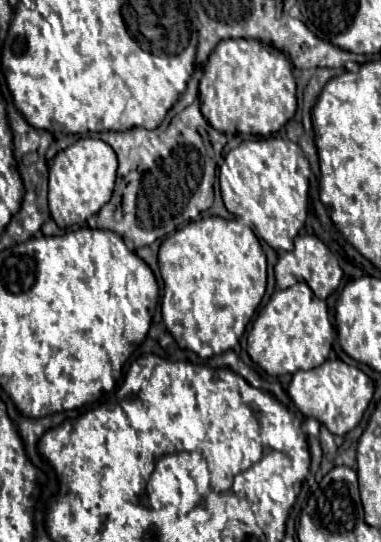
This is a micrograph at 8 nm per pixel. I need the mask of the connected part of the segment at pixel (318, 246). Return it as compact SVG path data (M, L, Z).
M298 236L294 239L294 249L279 256L274 268L276 285L280 289L293 286L296 282L308 282L312 292L318 298L326 300L341 283L343 271L338 266L336 256L328 250L328 246L316 236Z

